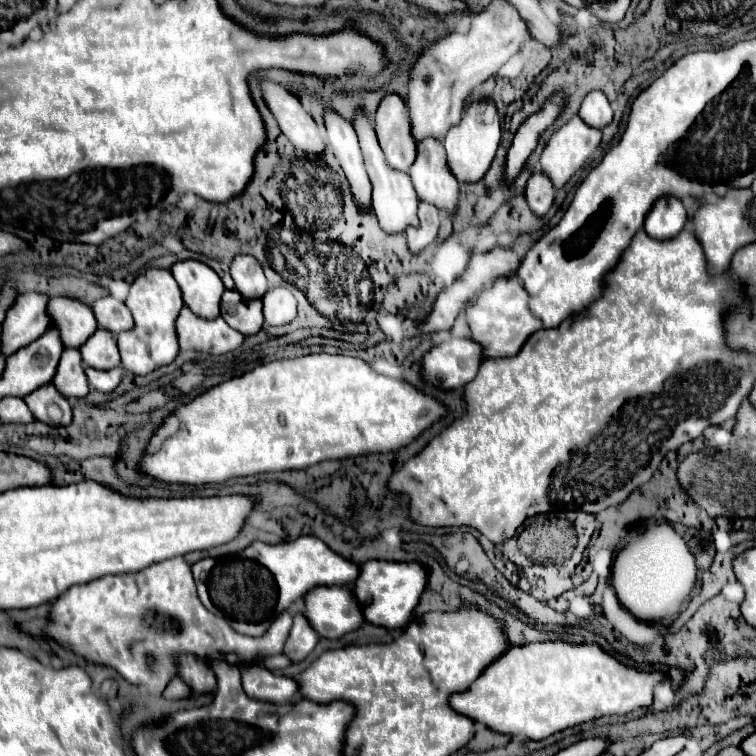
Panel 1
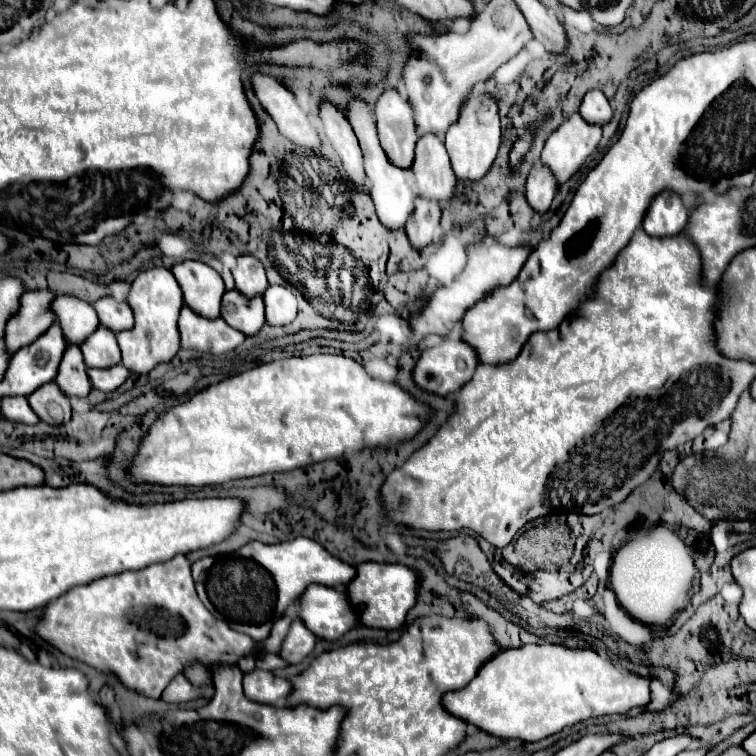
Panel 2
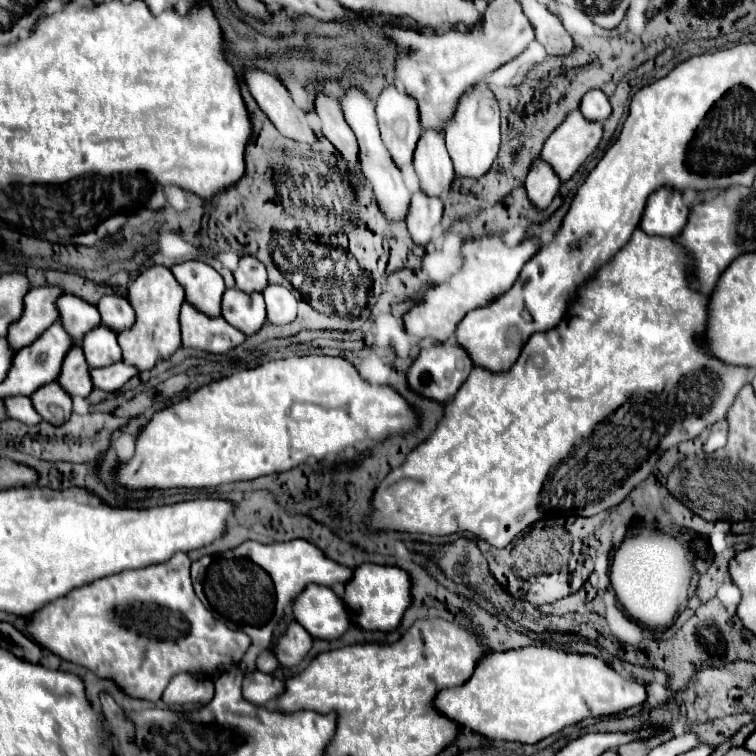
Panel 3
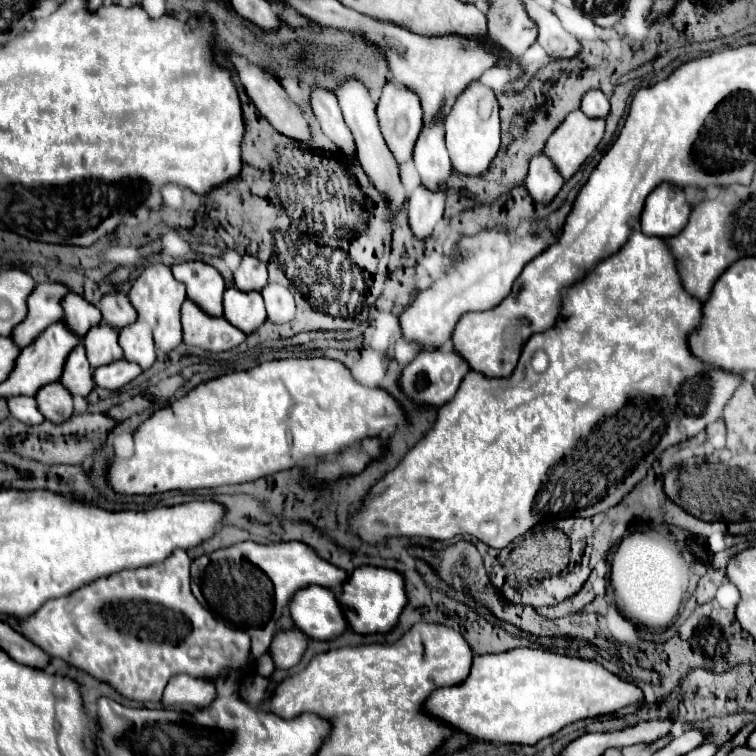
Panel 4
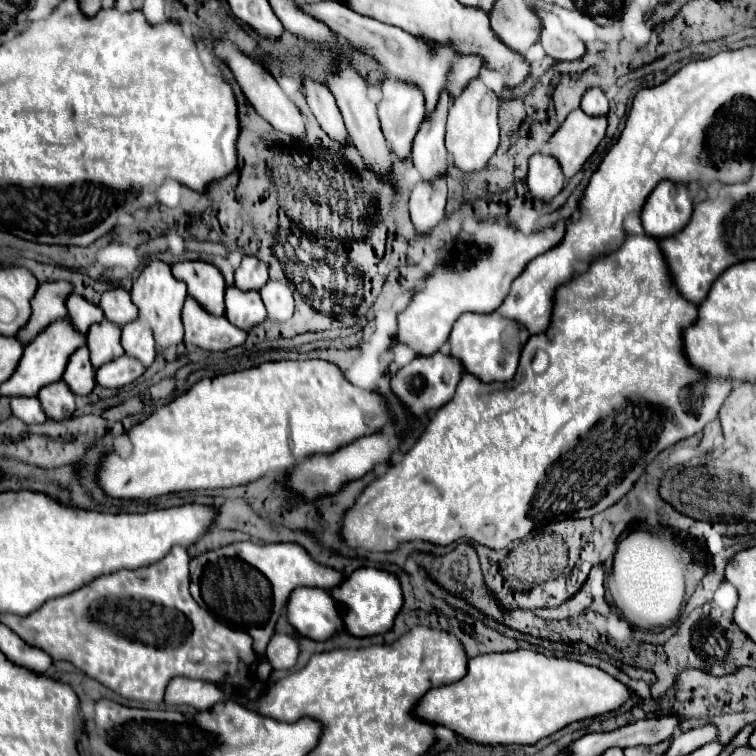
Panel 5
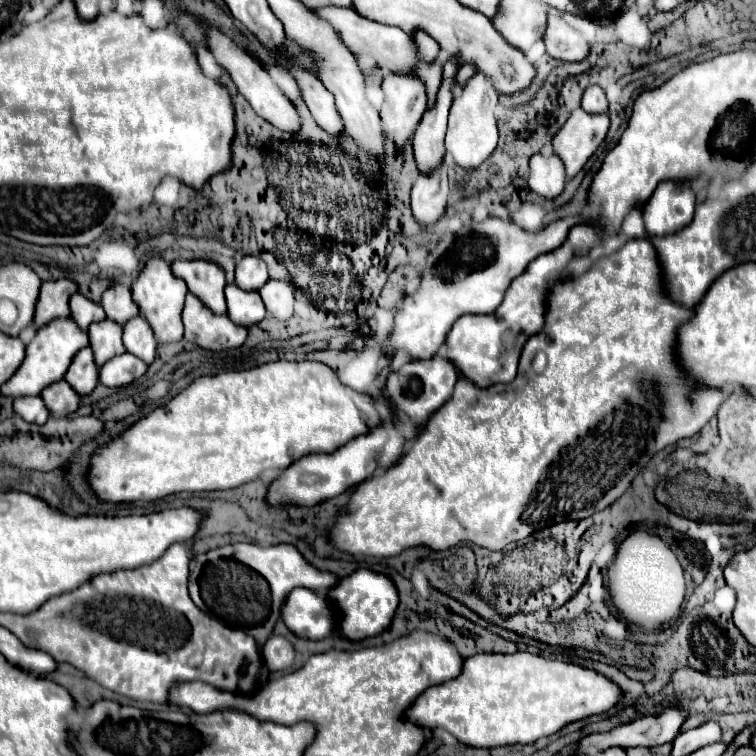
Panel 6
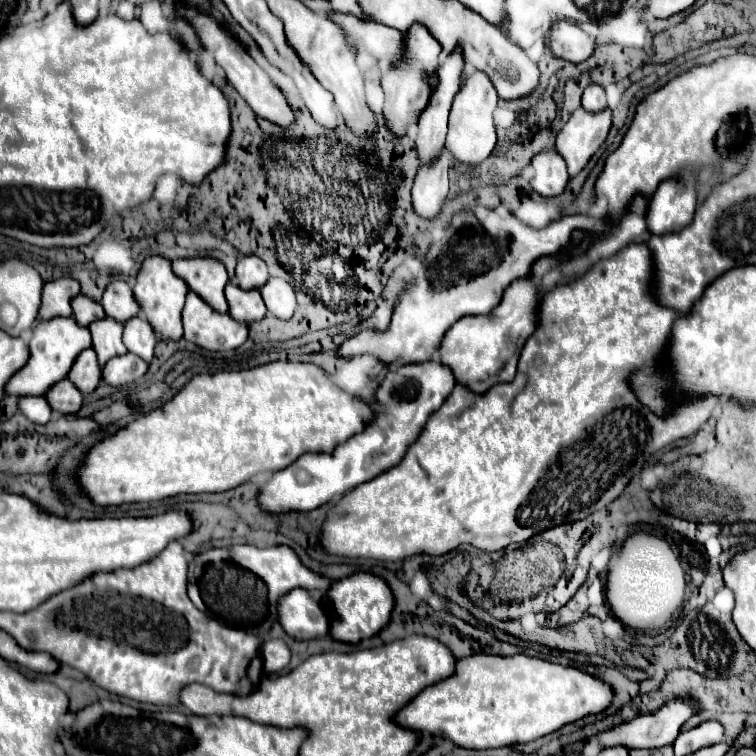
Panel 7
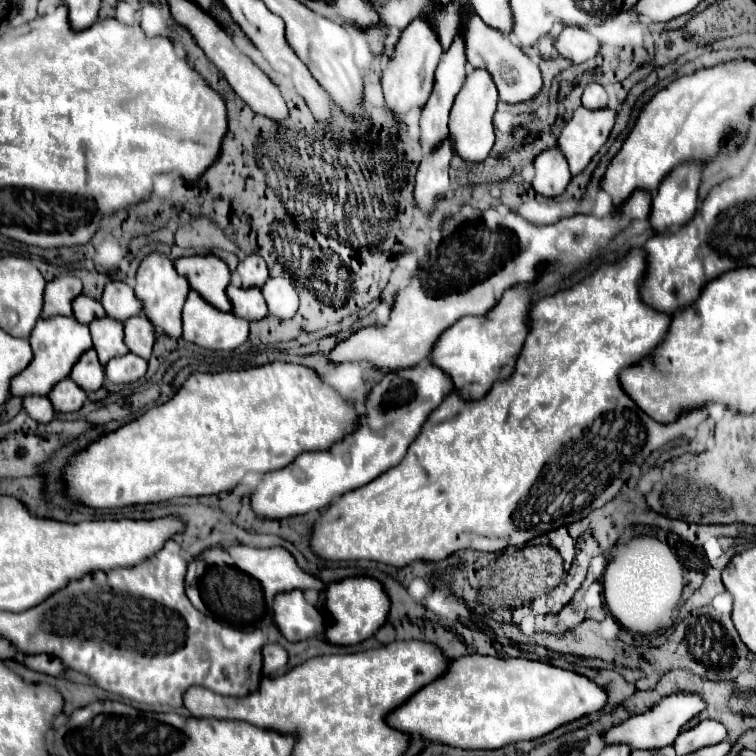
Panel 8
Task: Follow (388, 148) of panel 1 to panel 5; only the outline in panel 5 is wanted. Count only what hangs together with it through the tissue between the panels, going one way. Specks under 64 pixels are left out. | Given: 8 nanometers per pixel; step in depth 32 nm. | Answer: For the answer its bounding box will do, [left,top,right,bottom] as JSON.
[378,78,424,160]

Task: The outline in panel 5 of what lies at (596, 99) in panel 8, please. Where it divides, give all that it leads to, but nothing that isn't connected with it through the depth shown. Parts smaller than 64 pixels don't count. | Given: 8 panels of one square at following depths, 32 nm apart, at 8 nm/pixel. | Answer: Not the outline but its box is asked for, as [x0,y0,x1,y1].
[582,88,610,116]

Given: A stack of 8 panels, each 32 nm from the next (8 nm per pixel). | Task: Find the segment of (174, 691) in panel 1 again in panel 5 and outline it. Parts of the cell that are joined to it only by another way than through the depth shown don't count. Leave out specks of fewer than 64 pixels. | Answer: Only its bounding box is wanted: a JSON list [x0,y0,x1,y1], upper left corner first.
[164,678,222,710]

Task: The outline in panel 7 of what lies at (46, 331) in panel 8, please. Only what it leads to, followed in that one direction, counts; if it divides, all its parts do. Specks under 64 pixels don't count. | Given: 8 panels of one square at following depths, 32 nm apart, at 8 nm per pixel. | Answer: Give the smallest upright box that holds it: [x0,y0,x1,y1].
[6,318,90,396]

